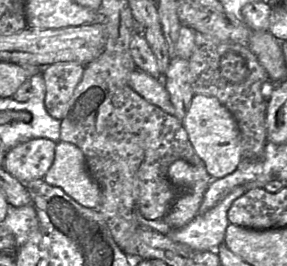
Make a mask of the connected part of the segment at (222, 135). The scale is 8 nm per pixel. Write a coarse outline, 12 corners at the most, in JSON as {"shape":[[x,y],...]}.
{"shape":[[195,94],[182,124],[213,179],[243,159],[239,126],[216,98]]}

